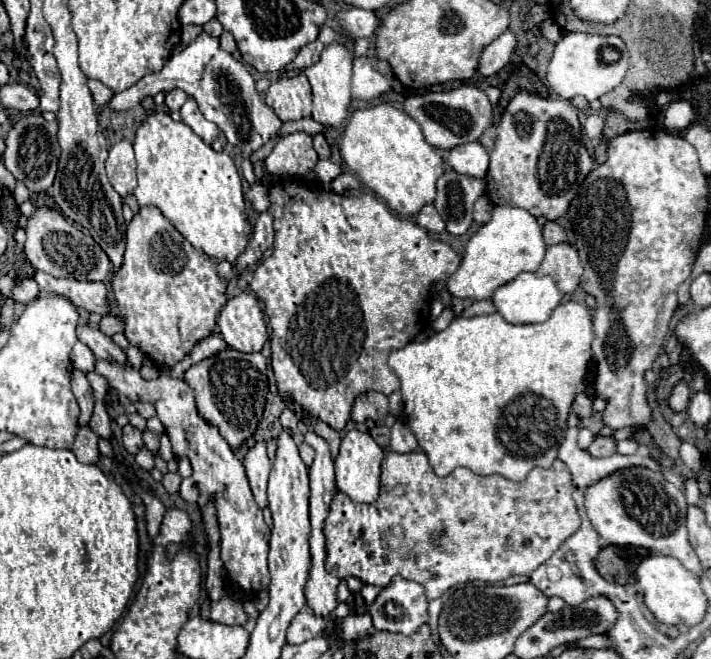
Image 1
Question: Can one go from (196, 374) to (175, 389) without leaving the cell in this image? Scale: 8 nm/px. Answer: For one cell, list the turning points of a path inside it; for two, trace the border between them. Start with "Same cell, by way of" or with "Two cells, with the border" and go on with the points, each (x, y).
Two cells, with the border (182, 378), (194, 391), (196, 410), (199, 412), (200, 418), (207, 421), (209, 425), (215, 426), (219, 430), (221, 437), (227, 441), (231, 448)

